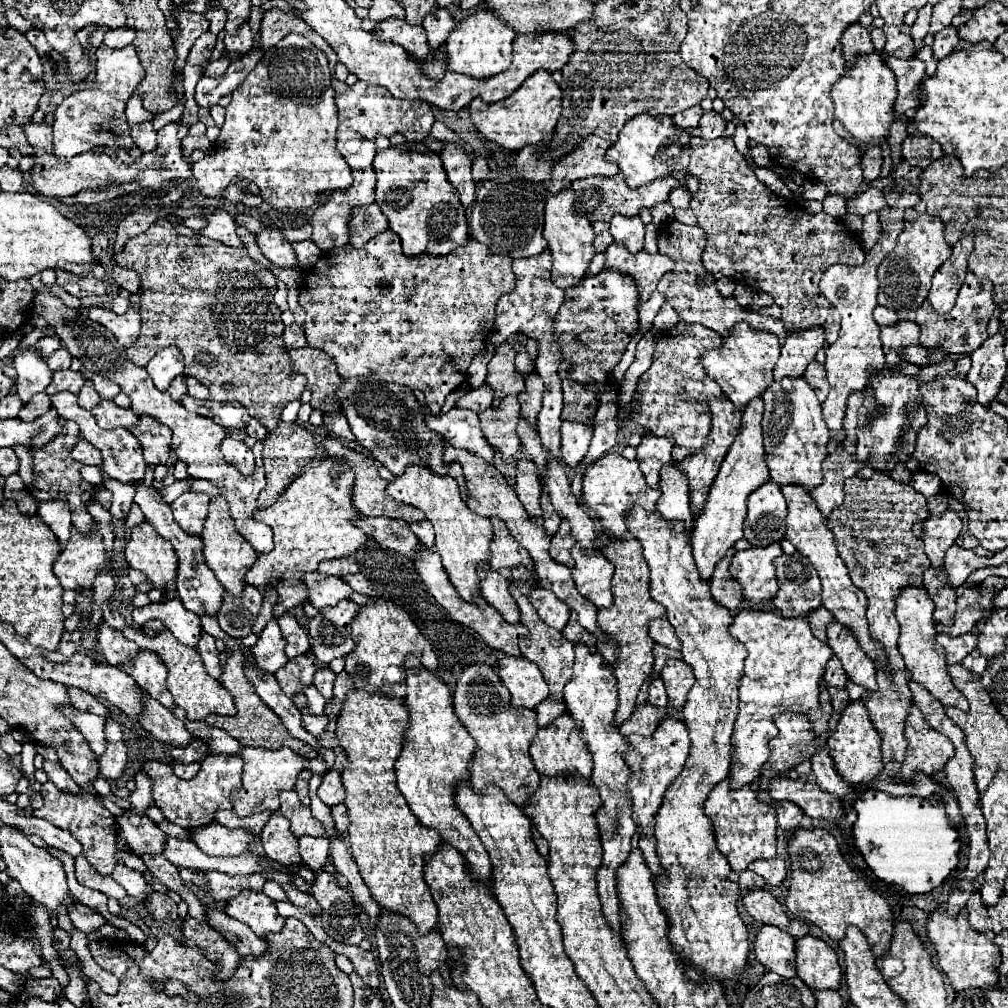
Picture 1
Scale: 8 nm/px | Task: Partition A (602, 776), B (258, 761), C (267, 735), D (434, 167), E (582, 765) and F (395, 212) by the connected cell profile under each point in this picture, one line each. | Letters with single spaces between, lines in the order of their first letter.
A
B
C
D F
E

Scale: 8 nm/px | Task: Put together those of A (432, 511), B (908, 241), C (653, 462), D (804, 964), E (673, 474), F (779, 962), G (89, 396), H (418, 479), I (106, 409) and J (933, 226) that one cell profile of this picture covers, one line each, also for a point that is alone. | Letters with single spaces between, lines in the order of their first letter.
A H
B J
C
D
E
F
G
I

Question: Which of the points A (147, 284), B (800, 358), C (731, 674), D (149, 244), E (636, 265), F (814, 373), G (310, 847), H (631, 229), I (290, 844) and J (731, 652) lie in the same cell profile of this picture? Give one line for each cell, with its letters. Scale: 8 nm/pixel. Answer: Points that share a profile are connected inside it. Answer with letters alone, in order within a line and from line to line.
A D
B
C J
E
F
G
H
I

